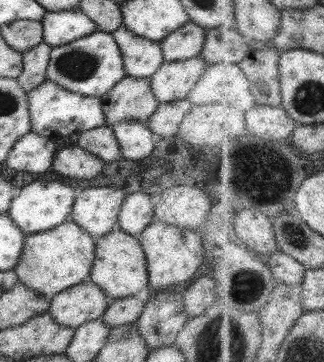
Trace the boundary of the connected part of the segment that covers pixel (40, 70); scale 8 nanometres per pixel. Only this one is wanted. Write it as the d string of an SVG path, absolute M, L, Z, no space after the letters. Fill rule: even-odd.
M43 42L21 53L22 71L16 83L26 93L37 88L46 79L48 60L51 47Z

